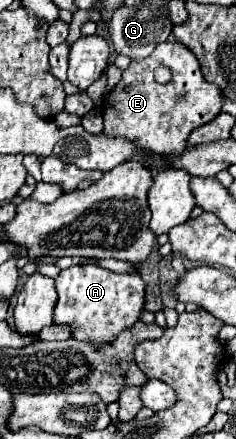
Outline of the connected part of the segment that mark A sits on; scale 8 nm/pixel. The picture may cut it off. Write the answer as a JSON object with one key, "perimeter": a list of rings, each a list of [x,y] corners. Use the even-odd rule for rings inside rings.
{"perimeter":[[[95,264],[61,270],[55,284],[59,300],[53,322],[69,324],[73,328],[73,338],[77,340],[111,342],[123,328],[129,328],[139,320],[145,302],[145,282],[139,274],[117,274]]]}

